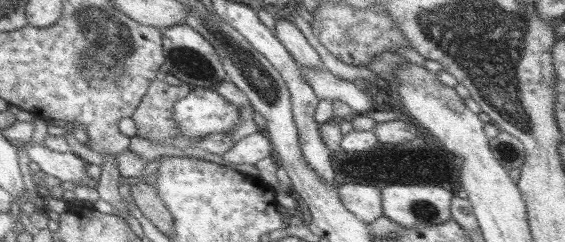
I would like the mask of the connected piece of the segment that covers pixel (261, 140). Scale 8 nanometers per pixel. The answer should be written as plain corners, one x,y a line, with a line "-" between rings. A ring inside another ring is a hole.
260,129
258,132
247,135
233,144
223,159
234,165
257,165
261,159
274,157
268,134

